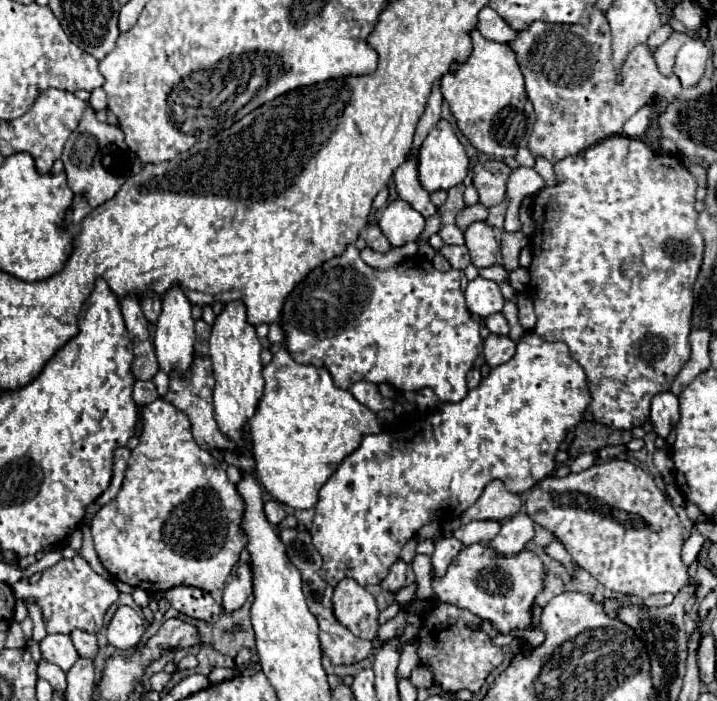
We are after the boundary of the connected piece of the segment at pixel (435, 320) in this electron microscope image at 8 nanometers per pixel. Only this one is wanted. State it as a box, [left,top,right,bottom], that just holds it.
[281,244,483,402]

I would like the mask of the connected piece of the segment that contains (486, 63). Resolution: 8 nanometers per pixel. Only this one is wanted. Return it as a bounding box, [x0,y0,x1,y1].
[441,30,535,158]

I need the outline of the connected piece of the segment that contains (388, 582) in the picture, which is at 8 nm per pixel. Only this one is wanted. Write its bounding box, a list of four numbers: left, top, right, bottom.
[381,560,407,594]

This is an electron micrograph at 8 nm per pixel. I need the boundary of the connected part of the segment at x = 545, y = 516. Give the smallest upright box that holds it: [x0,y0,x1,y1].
[525,460,689,600]

